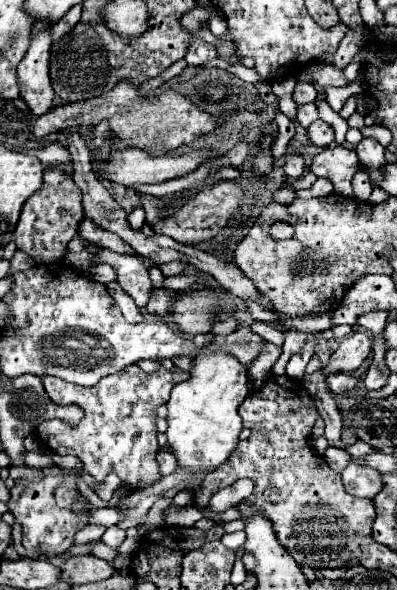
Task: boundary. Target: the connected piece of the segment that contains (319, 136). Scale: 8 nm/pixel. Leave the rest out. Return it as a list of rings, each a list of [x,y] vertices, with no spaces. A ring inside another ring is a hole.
[[[317,119],[315,123],[311,123],[311,127],[307,127],[307,137],[317,147],[327,147],[335,139],[333,127],[327,125],[327,123],[323,123],[321,119]]]

